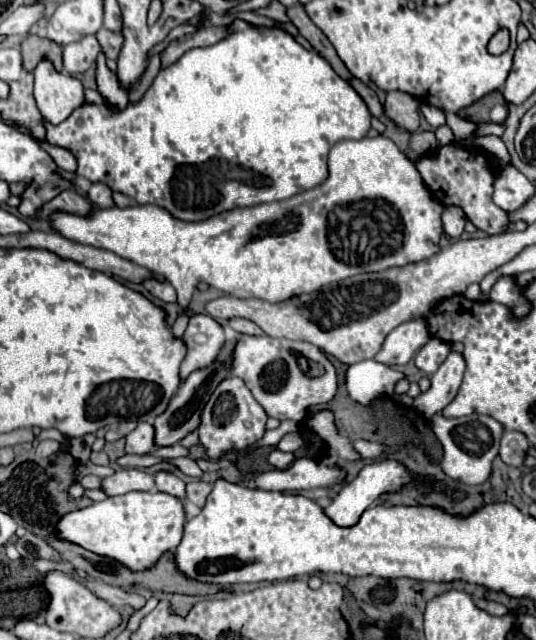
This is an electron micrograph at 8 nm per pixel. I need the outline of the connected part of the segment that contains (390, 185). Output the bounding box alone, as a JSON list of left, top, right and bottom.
[50,136,442,338]

